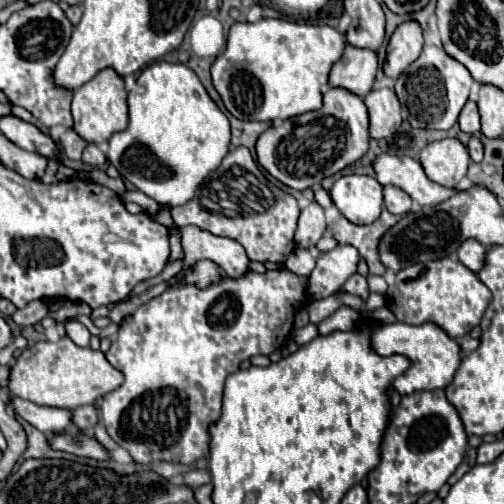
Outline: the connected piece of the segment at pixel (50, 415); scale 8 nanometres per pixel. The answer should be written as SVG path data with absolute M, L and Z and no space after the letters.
M14 397L8 403L8 409L16 411L20 417L24 417L28 423L32 423L40 431L64 431L68 425L72 425L72 411L70 409L58 409L58 407L40 407L32 401Z

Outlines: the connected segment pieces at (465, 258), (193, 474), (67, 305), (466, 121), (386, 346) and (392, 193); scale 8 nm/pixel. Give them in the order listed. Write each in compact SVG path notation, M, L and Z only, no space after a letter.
M464 241L464 245L460 245L460 249L456 251L458 253L458 261L462 265L466 265L470 271L478 273L484 265L484 257L486 257L486 247L480 245L478 241Z
M192 469L192 471L188 471L186 475L184 475L184 483L188 485L188 487L202 487L202 485L206 485L206 483L210 483L210 473L208 473L208 469Z
M66 301L59 310L55 312L49 312L48 316L54 318L58 323L63 323L67 319L77 315L90 315L92 309L84 302Z
M468 99L468 103L464 105L464 109L458 117L458 123L460 123L460 129L464 133L470 133L470 135L480 133L480 115L478 115L478 107L472 99Z
M392 323L382 325L372 333L372 347L378 355L406 355L412 365L406 373L394 379L394 389L402 395L414 393L414 391L434 391L444 389L452 379L454 373L462 361L462 349L456 339L452 339L444 329L440 329L436 323L424 323L424 325L408 325L408 323Z
M394 185L384 187L384 205L394 215L406 215L414 207L412 199L400 187Z

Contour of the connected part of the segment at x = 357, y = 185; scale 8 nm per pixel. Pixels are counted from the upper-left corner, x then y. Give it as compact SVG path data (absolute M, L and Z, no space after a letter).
M370 175L340 177L334 183L330 197L342 215L356 225L366 225L380 217L382 185Z

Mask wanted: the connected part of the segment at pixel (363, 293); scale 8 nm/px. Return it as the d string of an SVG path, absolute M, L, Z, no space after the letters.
M354 273L340 289L338 293L350 293L350 295L360 295L362 299L368 297L368 283L366 283L366 277Z

